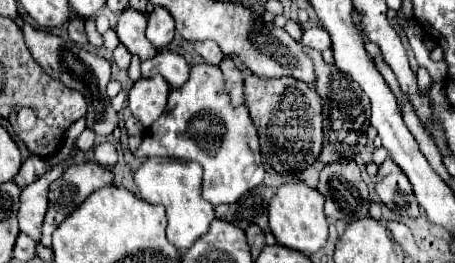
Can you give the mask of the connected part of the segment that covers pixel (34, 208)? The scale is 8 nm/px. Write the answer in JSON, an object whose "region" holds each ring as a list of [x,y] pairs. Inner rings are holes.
{"region":[[[65,163],[57,165],[53,171],[47,171],[35,183],[23,187],[21,191],[21,209],[19,209],[19,229],[33,237],[35,241],[41,239],[41,225],[47,213],[47,193],[49,185],[61,177]]]}

